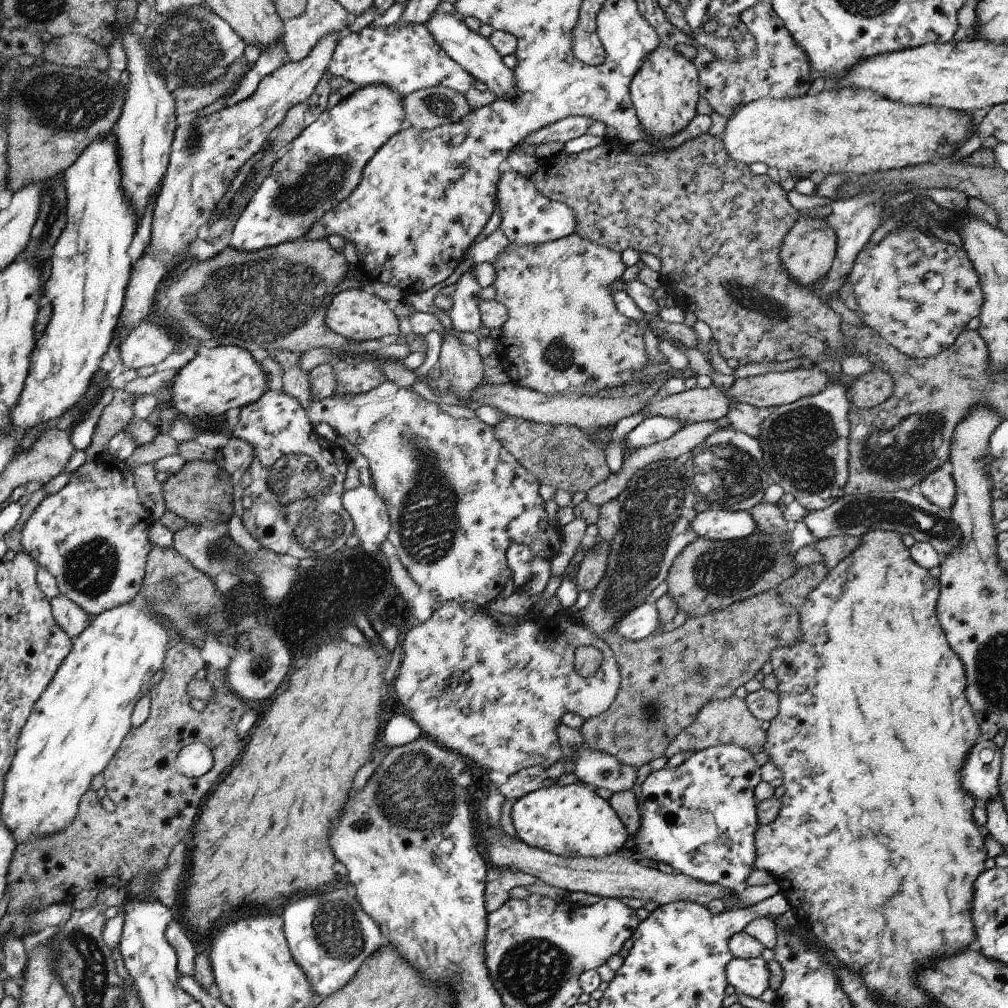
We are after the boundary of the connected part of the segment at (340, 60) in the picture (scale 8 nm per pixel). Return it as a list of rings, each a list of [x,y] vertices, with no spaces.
[[[400,21],[386,28],[367,26],[360,32],[346,31],[335,48],[328,70],[334,77],[348,80],[352,88],[372,84],[388,86],[402,99],[407,94],[428,87],[445,87],[466,94],[477,81],[444,52],[426,26]]]

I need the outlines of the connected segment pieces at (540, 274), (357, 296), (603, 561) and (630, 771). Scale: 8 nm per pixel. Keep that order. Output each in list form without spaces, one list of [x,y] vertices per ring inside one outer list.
[[[578,233],[546,244],[509,244],[500,252],[493,263],[496,280],[492,285],[496,288],[495,300],[504,303],[509,319],[504,323],[496,350],[510,382],[549,395],[576,393],[596,396],[602,390],[646,380],[640,380],[638,376],[648,366],[642,328],[620,314],[612,300],[610,286],[622,278],[627,267],[620,255],[608,246],[598,246],[582,238]]]
[[[348,288],[338,292],[327,310],[327,325],[336,331],[336,334],[359,342],[376,340],[390,334],[398,335],[401,327],[398,320],[391,304],[384,302],[370,289],[364,288]]]
[[[604,540],[596,541],[596,548],[584,556],[584,560],[579,565],[575,576],[579,592],[589,591],[590,594],[596,590],[598,582],[602,580],[604,573],[607,571],[607,556],[610,545]]]
[[[582,746],[574,758],[572,771],[580,782],[608,788],[614,794],[635,787],[636,768],[622,764],[615,756]]]

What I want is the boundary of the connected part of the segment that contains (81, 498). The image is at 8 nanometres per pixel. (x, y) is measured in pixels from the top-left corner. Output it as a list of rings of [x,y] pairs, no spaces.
[[[110,453],[87,460],[61,490],[42,499],[21,530],[20,544],[24,552],[31,555],[38,568],[46,568],[56,578],[60,593],[67,595],[92,617],[134,600],[144,580],[146,559],[152,544],[148,540],[148,524],[140,518],[140,514],[146,514],[146,508],[136,494],[132,471],[126,468],[124,460]]]

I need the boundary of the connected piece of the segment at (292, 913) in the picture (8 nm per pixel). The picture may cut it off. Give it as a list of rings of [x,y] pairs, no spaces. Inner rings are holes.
[[[348,888],[292,900],[286,904],[282,918],[295,961],[303,968],[314,991],[324,998],[342,990],[356,976],[364,961],[386,942],[379,926],[358,906],[358,898],[348,894]]]

